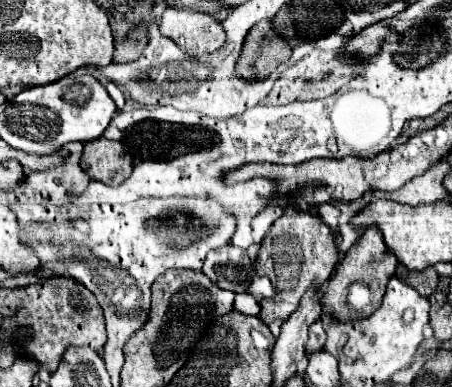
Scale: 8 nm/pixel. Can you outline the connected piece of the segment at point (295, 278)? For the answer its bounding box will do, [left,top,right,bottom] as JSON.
[254,211,340,325]

